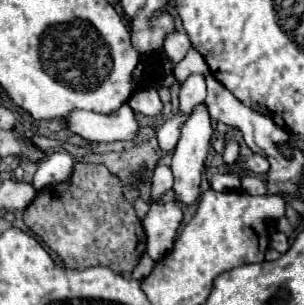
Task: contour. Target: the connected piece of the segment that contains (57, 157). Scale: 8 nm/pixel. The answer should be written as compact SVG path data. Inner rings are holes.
M54 152L38 164L32 186L36 188L36 192L40 192L52 184L66 182L72 176L72 166L74 166L74 160L68 152Z

